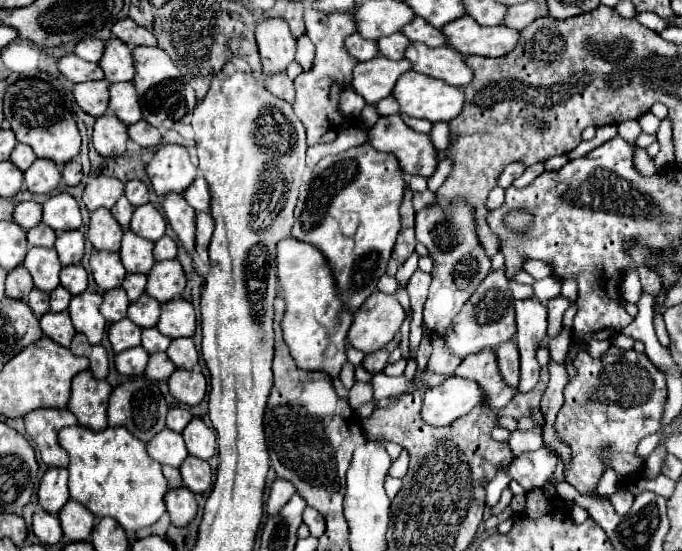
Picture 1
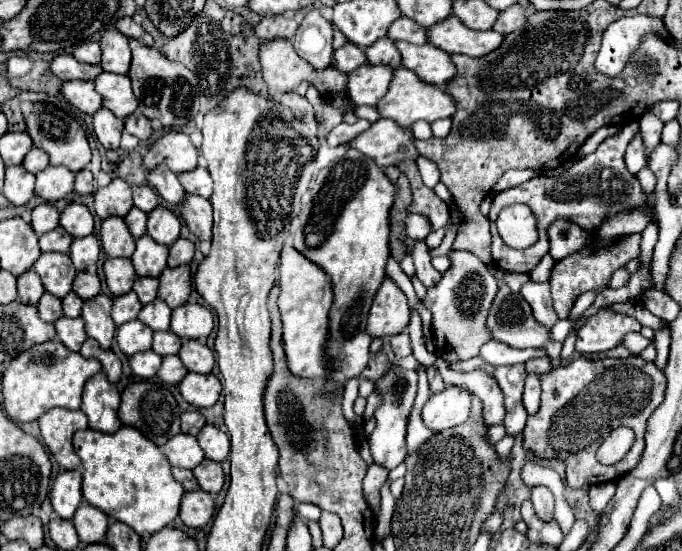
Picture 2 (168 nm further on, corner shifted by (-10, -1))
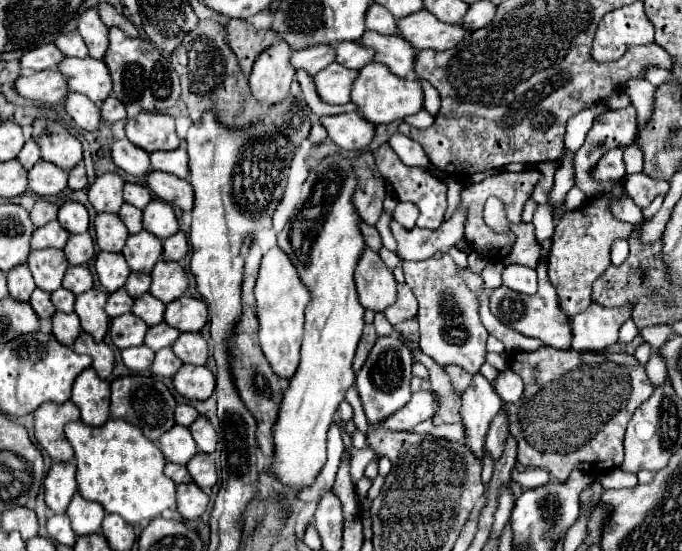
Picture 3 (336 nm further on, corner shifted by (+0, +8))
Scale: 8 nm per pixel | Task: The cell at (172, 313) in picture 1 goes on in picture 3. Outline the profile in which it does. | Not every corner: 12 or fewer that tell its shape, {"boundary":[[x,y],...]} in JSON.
{"boundary":[[180,297],[166,305],[164,321],[178,331],[202,331],[208,307]]}

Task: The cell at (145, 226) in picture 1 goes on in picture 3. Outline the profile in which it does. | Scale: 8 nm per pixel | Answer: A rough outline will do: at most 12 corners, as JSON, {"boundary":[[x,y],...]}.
{"boundary":[[160,199],[144,209],[144,229],[162,241],[178,231],[172,205]]}

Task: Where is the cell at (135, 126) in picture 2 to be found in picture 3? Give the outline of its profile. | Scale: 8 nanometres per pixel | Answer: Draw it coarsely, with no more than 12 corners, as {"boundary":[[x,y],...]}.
{"boundary":[[116,97],[100,105],[104,121],[126,119],[126,109]]}

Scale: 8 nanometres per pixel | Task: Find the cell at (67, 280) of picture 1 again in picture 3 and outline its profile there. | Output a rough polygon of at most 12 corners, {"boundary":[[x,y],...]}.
{"boundary":[[68,267],[62,287],[80,295],[92,289],[88,267]]}

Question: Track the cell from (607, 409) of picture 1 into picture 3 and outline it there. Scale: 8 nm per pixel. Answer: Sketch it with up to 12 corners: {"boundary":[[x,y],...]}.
{"boundary":[[518,351],[518,463],[564,483],[622,465],[652,395],[626,353]]}

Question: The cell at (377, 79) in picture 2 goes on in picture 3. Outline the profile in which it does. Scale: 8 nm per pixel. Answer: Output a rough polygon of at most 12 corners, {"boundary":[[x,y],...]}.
{"boundary":[[330,63],[312,77],[318,97],[348,103],[358,71]]}

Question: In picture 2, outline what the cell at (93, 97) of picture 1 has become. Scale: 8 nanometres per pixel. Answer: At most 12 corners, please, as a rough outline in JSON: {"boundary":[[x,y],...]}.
{"boundary":[[70,80],[62,94],[80,112],[102,108],[92,82]]}

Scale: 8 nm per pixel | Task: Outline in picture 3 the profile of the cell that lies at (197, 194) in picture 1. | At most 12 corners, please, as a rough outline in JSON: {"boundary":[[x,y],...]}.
{"boundary":[[184,147],[150,153],[152,169],[188,177]]}

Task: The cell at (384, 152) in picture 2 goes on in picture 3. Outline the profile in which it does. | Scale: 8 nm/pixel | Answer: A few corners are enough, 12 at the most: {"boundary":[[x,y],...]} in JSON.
{"boundary":[[356,111],[320,117],[340,149],[364,149],[374,125]]}

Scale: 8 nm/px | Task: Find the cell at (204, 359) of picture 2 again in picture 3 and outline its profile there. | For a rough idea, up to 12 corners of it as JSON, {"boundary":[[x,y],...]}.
{"boundary":[[182,333],[172,349],[182,363],[206,365],[202,333]]}

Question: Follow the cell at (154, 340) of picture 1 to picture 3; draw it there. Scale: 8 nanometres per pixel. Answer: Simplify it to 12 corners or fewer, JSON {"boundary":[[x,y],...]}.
{"boundary":[[168,323],[148,329],[146,345],[152,351],[172,347],[180,331]]}

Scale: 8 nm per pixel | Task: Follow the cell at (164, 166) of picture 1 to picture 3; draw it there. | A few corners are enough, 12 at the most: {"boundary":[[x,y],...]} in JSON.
{"boundary":[[142,111],[124,121],[126,137],[152,151],[178,147],[174,119]]}

